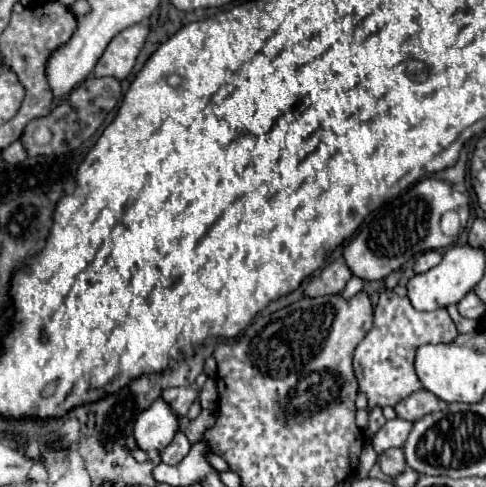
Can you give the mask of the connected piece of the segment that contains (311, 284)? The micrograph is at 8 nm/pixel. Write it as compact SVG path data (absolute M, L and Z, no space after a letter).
M336 260L322 268L320 272L314 274L314 278L308 280L304 288L306 298L318 298L318 296L330 296L330 294L340 294L346 286L346 282L352 278L346 262Z

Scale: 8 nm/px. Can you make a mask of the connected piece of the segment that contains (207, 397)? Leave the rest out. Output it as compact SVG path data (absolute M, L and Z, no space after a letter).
M208 378L206 384L200 390L200 404L206 410L216 410L216 402L218 402L218 392L216 392L216 382L214 378Z

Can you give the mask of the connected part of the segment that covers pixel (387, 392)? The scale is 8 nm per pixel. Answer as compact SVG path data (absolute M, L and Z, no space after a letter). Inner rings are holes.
M392 290L380 294L380 302L374 308L374 324L354 352L354 376L358 390L368 398L368 412L376 406L396 406L402 398L420 390L422 384L414 372L414 354L422 344L452 342L458 336L452 318L446 308L434 312L418 312L410 306L408 298L396 296ZM406 310L406 312L404 312Z

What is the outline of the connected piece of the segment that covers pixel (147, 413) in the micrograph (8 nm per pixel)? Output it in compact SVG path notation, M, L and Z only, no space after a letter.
M160 398L142 410L134 422L134 440L140 450L164 450L180 430L180 420Z

